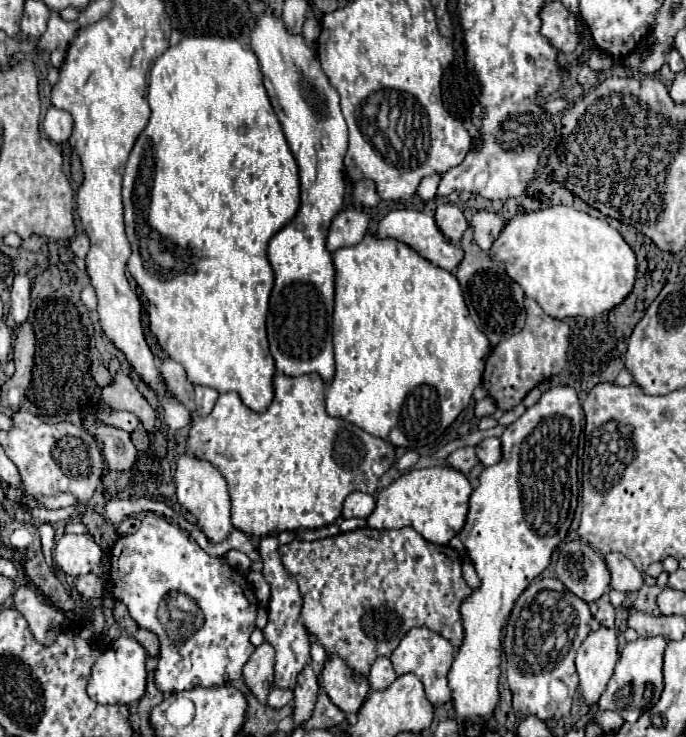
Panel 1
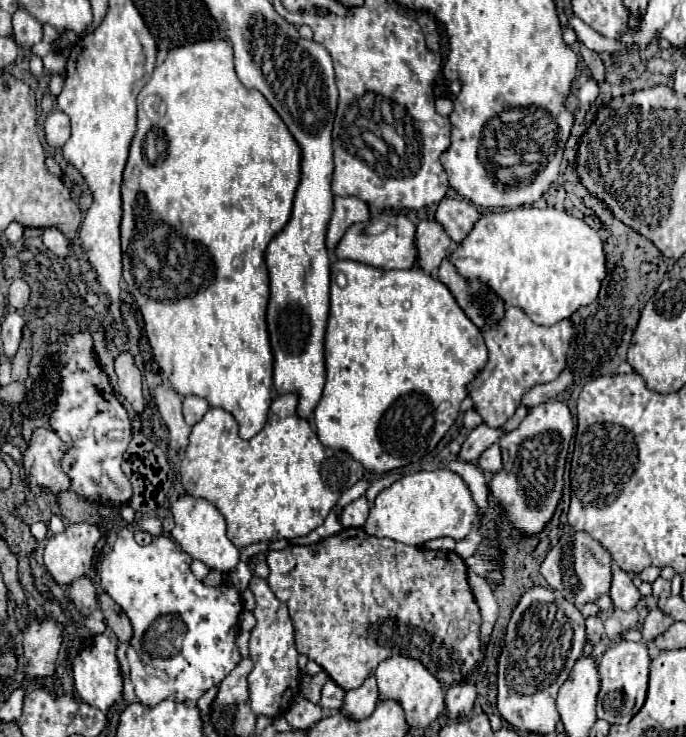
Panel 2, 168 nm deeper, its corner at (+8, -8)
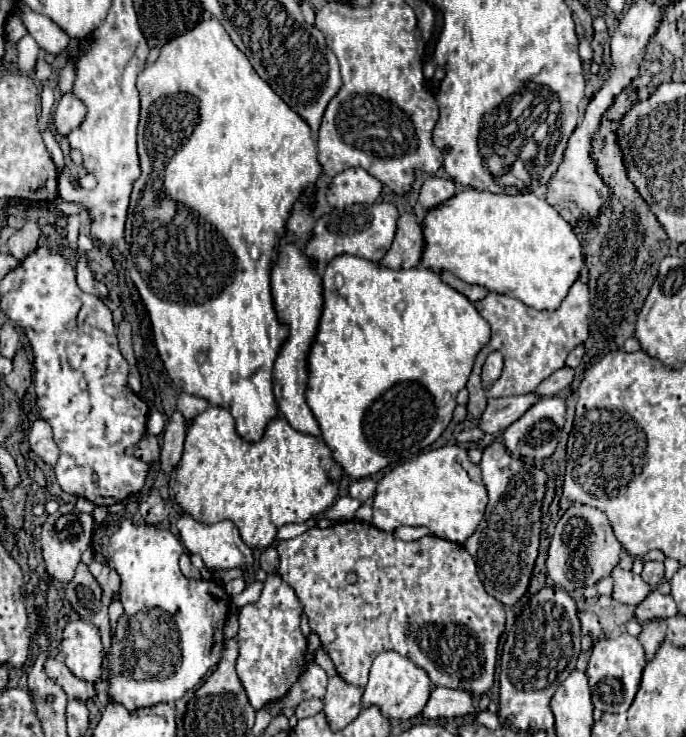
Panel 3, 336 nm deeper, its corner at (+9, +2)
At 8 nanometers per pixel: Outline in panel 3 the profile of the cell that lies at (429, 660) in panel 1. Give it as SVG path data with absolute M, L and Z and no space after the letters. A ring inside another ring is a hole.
M386 651L380 653L372 663L370 681L364 687L362 695L362 709L376 705L386 719L408 721L414 719L424 709L430 693L432 693L432 683L428 681L428 675L420 667L416 667L412 661L398 655L396 651Z

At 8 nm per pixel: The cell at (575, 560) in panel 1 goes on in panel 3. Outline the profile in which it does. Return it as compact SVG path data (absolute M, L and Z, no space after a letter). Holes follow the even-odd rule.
M574 503L556 523L556 531L546 561L548 577L552 579L554 585L564 587L568 593L572 593L574 589L594 585L612 573L612 569L618 565L618 557L622 549L624 547L614 537L612 525L604 511L590 505Z

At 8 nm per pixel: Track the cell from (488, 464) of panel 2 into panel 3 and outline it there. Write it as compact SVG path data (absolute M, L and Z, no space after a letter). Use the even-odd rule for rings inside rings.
M500 439L490 443L482 455L480 469L488 489L488 507L484 521L468 537L464 547L476 561L478 577L484 583L488 595L498 599L504 607L514 607L528 591L532 569L540 547L542 529L542 501L546 493L548 475L536 465L528 465L522 459L514 459Z

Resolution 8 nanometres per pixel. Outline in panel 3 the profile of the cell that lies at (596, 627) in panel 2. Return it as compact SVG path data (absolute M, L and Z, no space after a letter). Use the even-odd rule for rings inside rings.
M588 611L580 613L580 623L582 623L582 633L584 635L590 635L594 641L600 639L602 629L600 629L600 621L598 621L598 617L594 613L588 613Z

